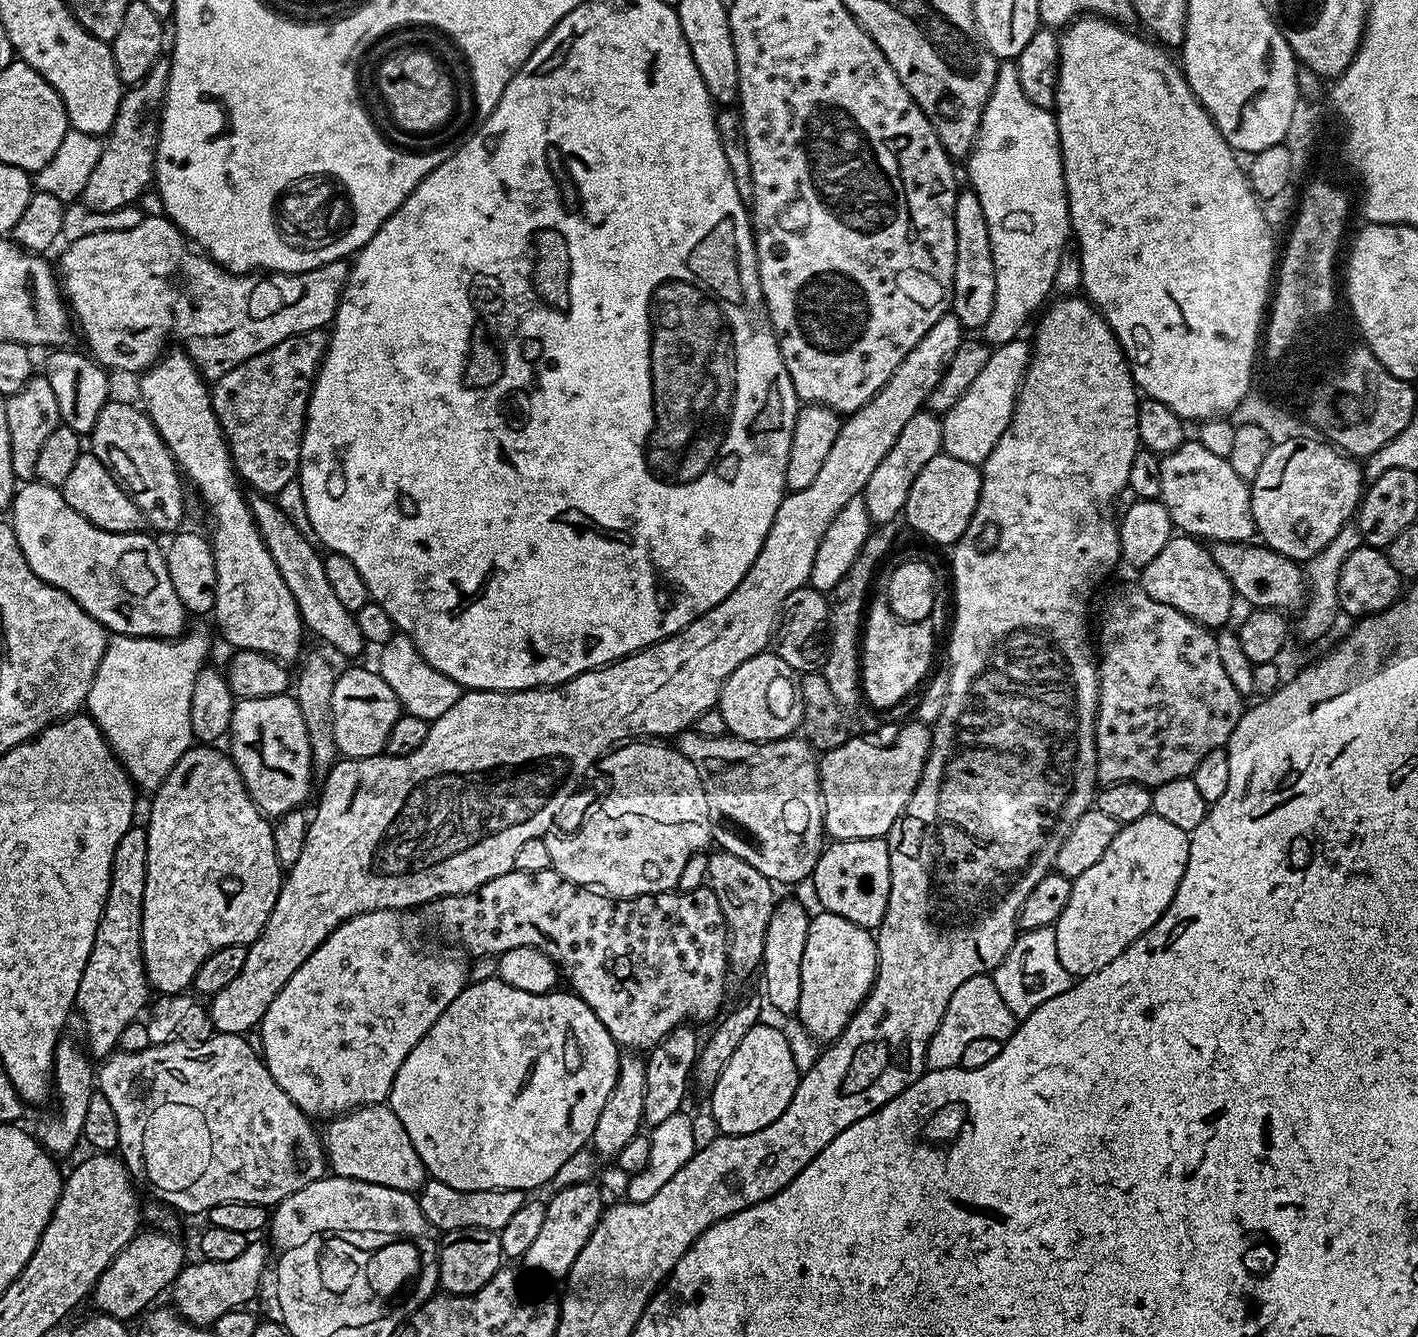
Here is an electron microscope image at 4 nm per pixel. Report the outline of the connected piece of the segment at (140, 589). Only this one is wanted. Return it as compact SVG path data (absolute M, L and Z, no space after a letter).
M40 481L23 483L10 505L10 523L27 565L48 584L62 589L113 635L175 639L188 622L188 613L171 585L163 549L146 532L112 532L94 526L65 500L61 489Z

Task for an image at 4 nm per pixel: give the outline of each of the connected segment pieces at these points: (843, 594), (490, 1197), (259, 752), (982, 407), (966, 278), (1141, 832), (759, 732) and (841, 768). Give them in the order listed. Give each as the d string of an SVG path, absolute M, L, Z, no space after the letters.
M900 520L875 525L868 533L866 542L862 542L862 550L858 558L854 558L854 566L850 566L850 570L842 574L842 582L838 582L838 586L834 586L830 593L830 643L822 671L834 698L838 698L838 706L842 706L845 717L848 718L855 717L862 707L862 625L866 619L866 601L870 596L868 587L872 584L872 575L875 574L880 559L891 550L892 543L900 532L900 526L902 528Z
M428 1178L419 1189L418 1199L422 1214L428 1219L429 1225L435 1231L437 1228L440 1234L457 1232L463 1228L481 1228L499 1234L502 1226L506 1226L506 1222L510 1222L510 1217L518 1211L518 1206L524 1204L526 1196L518 1190L506 1190L505 1188L474 1190L473 1192L454 1190L446 1186L446 1182Z
M291 695L237 699L232 709L231 740L231 758L244 779L250 798L265 817L275 818L293 812L305 803L303 800L314 781L310 738L306 738L302 710L298 710Z
M1024 338L1001 344L993 351L978 378L970 382L966 394L958 398L958 402L949 412L943 413L943 451L947 455L962 462L983 465L984 459L988 457L990 450L994 450L998 438L1002 438L1010 422L1016 405L1016 394L1020 390L1020 381L1024 379L1024 372L1028 369L1029 359L1030 344L1027 339L1024 341Z
M957 191L954 202L954 230L956 257L950 312L958 318L961 329L983 330L990 318L990 310L994 310L994 258L990 250L990 230L986 226L986 214L982 214L982 202L978 202L976 192Z
M1151 814L1123 825L1106 854L1072 881L1070 902L1055 922L1058 958L1074 978L1110 966L1170 906L1184 877L1189 833Z
M771 650L742 662L742 666L726 678L718 707L722 718L726 718L729 733L741 740L782 740L793 735L802 724L802 701L793 670Z
M904 732L900 744L871 744L871 739L849 738L842 746L819 757L820 803L824 805L824 831L833 841L879 840L887 837L894 822L904 813L906 802L914 794L928 754L929 737L920 732Z

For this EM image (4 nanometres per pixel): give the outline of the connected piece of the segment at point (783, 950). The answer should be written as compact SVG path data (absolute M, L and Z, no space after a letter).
M784 900L773 907L770 920L766 926L766 946L762 950L762 973L764 972L764 996L768 1004L776 1012L781 1012L781 1017L788 1018L798 1013L798 1002L802 998L802 953L806 951L806 934L810 912L807 912L796 900Z

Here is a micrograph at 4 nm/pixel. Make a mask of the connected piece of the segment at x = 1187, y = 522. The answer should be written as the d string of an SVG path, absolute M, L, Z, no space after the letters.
M1188 438L1178 450L1166 452L1160 456L1162 466L1162 494L1159 501L1166 506L1173 525L1181 533L1204 542L1248 542L1257 535L1256 523L1252 517L1252 494L1249 481L1234 474L1234 466L1226 456L1206 450L1199 439Z

